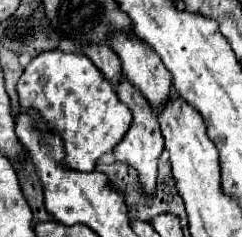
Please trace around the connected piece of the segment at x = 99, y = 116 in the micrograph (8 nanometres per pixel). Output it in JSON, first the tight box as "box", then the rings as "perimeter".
{"box":[17,50,131,172],"perimeter":[[[49,50],[35,56],[17,82],[21,106],[37,108],[45,120],[41,128],[55,130],[65,142],[65,166],[79,172],[93,172],[97,160],[111,152],[131,126],[131,110],[119,100],[117,92],[83,54]]]}

